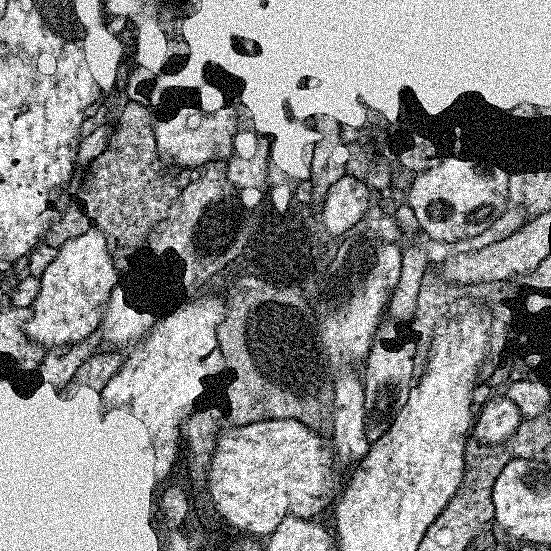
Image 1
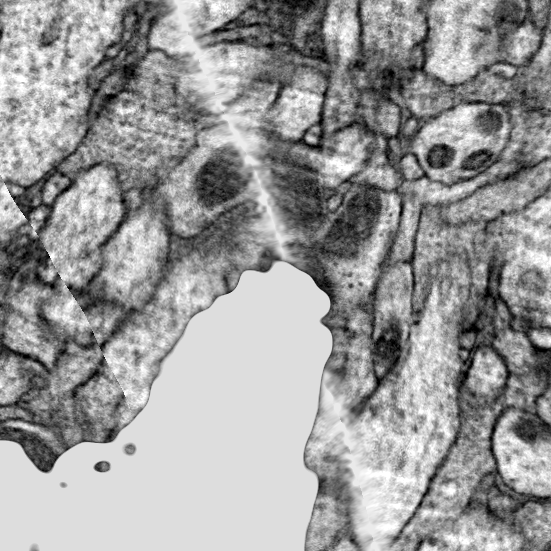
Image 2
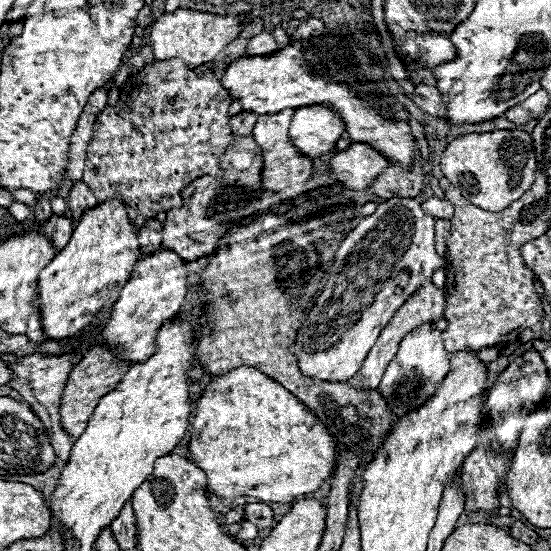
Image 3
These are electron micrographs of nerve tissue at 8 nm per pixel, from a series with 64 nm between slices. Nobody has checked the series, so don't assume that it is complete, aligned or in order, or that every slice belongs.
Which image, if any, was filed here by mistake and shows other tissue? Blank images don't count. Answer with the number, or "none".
none

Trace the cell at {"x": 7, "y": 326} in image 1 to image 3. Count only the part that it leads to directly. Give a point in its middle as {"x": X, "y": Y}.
{"x": 12, "y": 279}

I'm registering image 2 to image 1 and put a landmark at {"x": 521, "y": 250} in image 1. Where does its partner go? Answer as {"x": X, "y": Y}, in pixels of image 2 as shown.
{"x": 511, "y": 193}

